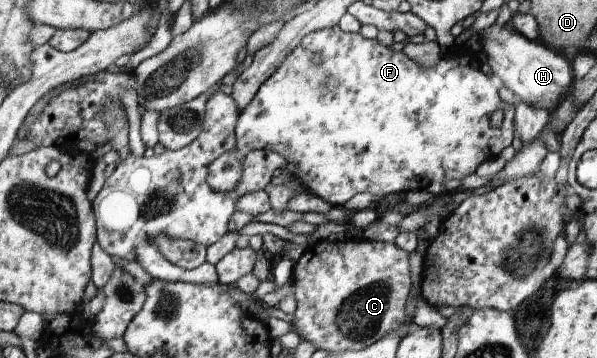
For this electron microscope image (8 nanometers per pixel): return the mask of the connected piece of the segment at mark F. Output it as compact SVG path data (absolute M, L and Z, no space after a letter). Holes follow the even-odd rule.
M338 25L320 29L307 34L301 43L284 59L284 62L271 74L258 89L258 92L251 98L250 104L240 111L238 121L235 126L235 137L237 145L235 149L228 150L218 157L210 166L208 174L208 184L216 191L227 193L238 188L243 171L243 160L245 156L256 150L265 150L278 153L283 156L288 163L295 164L297 172L295 176L302 182L302 186L309 192L322 197L333 207L342 207L352 197L363 192L375 194L377 197L387 197L394 194L405 194L410 191L423 191L433 183L443 183L449 180L463 180L466 176L474 174L476 168L482 162L490 160L493 156L500 155L500 152L512 144L514 138L514 105L503 110L503 120L499 127L490 124L490 118L495 110L501 108L498 90L494 88L492 80L482 74L480 69L481 61L478 53L474 53L470 48L459 43L450 45L442 50L442 57L437 66L421 67L411 58L404 56L401 46L382 46L376 39L364 38L358 33L345 33ZM313 54L321 54L323 60L319 65L313 62Z

